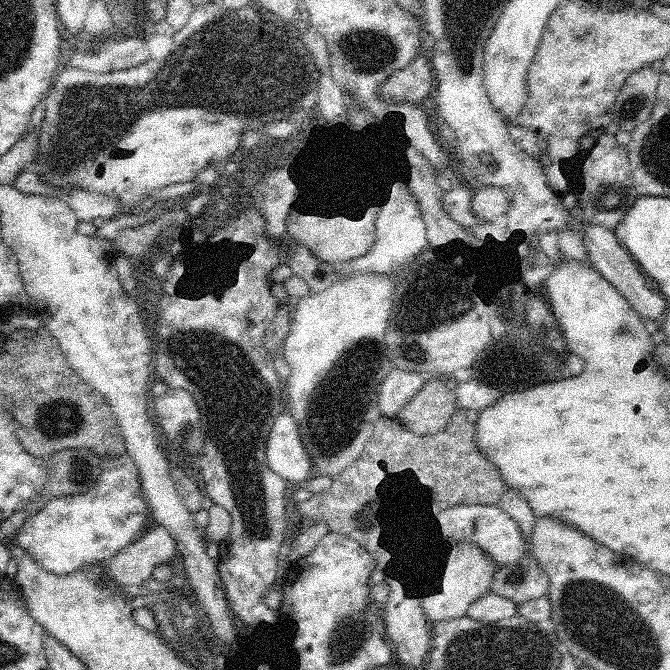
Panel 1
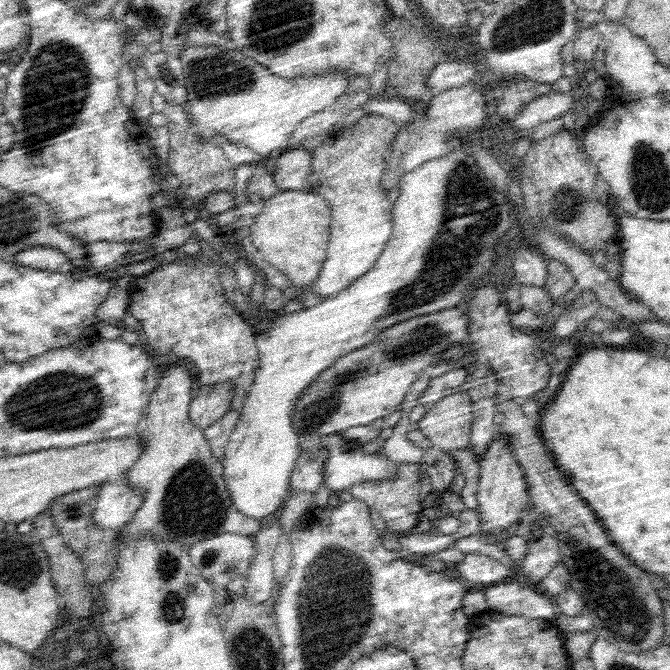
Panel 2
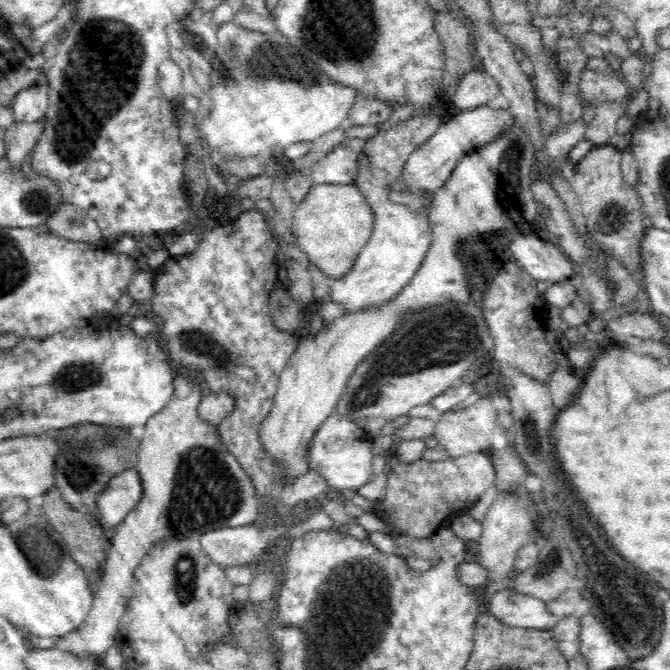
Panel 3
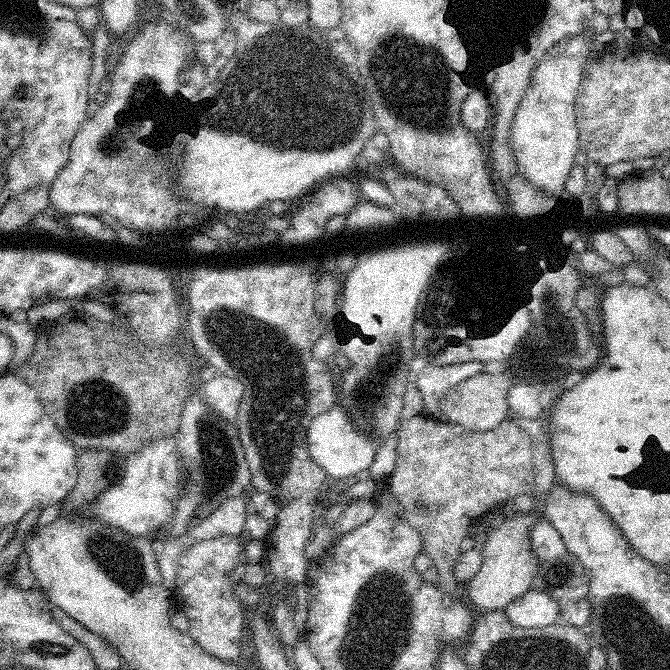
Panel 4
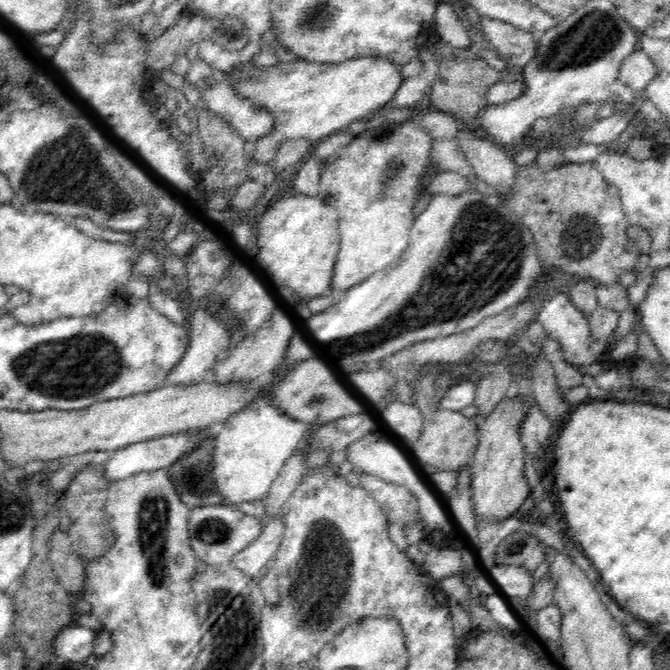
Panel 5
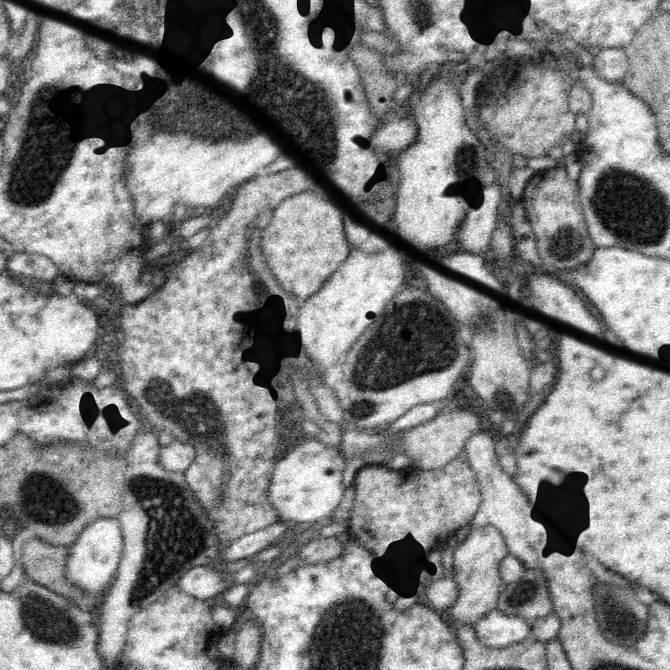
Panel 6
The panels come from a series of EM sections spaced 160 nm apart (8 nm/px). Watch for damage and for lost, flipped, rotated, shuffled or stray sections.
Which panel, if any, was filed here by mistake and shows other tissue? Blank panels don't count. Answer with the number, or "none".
none

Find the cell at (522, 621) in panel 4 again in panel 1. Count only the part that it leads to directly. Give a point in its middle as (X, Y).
(493, 607)

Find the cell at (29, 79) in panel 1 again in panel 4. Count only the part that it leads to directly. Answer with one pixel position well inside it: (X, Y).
(12, 51)

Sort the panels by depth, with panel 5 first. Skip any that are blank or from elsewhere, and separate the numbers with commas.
5, 2, 3, 6, 4, 1

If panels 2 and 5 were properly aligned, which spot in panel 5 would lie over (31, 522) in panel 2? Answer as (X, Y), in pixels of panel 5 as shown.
(25, 481)

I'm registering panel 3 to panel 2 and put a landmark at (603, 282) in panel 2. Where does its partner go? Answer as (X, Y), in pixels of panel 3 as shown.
(639, 294)

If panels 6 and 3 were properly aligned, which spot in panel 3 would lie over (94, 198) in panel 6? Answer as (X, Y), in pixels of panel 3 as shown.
(130, 160)

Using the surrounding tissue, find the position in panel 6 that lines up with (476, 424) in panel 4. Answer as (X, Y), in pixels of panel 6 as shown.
(420, 467)

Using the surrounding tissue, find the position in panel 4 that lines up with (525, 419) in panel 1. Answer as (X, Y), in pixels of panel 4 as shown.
(558, 415)

